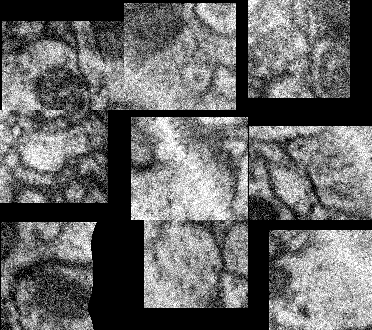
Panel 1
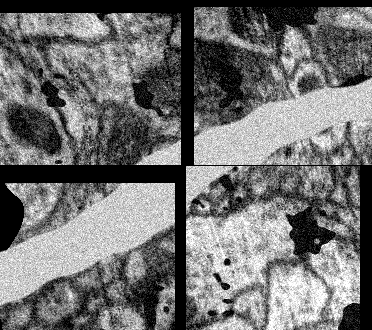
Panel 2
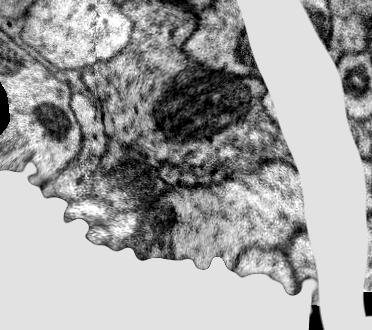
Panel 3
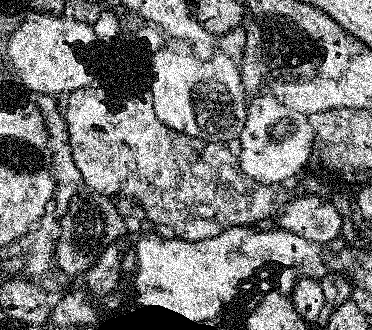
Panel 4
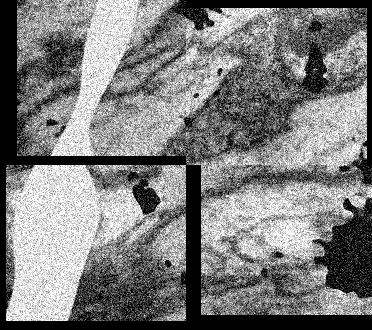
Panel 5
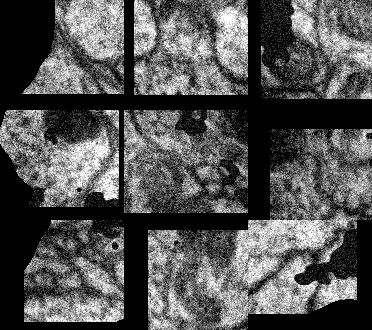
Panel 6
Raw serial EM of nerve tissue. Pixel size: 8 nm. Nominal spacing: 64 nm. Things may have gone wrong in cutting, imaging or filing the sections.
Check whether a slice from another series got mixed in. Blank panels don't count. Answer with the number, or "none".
5

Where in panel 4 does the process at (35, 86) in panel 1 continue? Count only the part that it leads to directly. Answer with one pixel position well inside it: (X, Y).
(188, 97)

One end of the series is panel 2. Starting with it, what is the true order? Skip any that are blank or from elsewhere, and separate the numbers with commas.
2, 3, 1, 6, 4

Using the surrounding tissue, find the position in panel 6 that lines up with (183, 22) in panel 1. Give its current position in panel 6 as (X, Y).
(312, 143)

